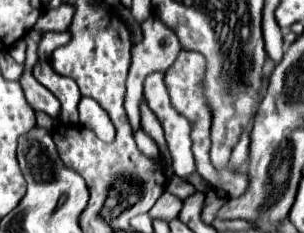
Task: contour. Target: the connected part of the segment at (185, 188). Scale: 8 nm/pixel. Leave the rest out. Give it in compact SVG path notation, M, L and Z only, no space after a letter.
M178 177L170 179L170 181L168 181L168 185L166 185L166 189L168 189L170 193L178 195L180 199L186 199L186 195L192 195L192 193L196 191L196 189L194 189L194 185L190 185L190 183L186 183L186 181L178 179Z

